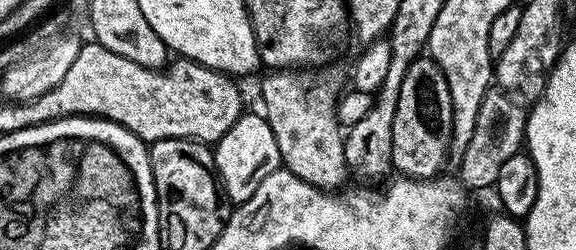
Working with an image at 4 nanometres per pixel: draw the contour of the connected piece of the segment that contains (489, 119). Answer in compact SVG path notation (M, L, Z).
M495 86L488 88L481 102L481 110L477 110L477 126L473 130L473 138L469 138L469 146L465 146L462 156L457 160L457 176L464 188L494 189L502 164L524 147L527 112L522 106L524 107L512 93L504 92Z

